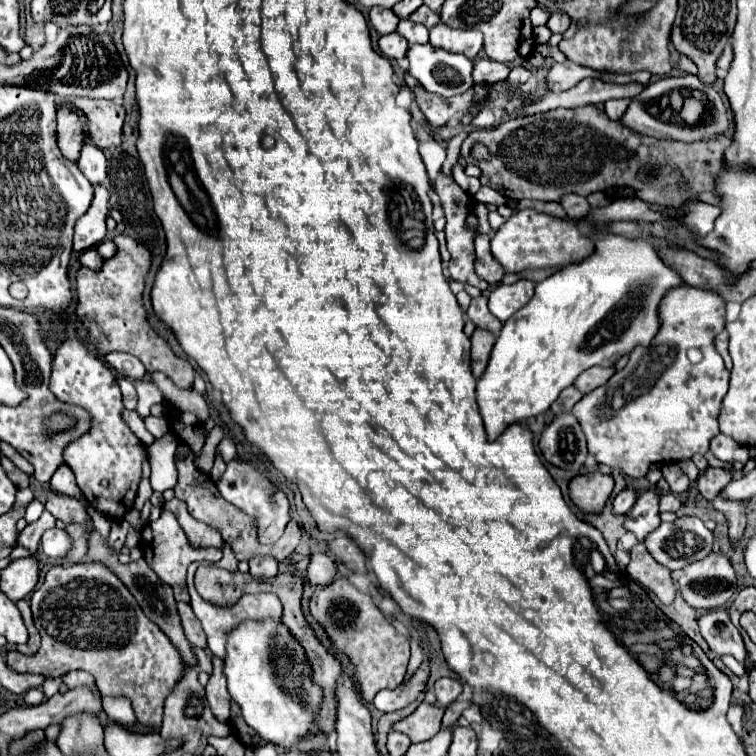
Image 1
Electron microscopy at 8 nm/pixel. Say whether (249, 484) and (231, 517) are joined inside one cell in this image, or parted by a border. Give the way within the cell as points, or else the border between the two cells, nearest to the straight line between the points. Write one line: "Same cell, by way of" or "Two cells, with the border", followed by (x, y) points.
Two cells, with the border (216, 483), (219, 492), (227, 502), (233, 504), (233, 506), (236, 506), (241, 512), (244, 512), (254, 520), (256, 539), (261, 544)

